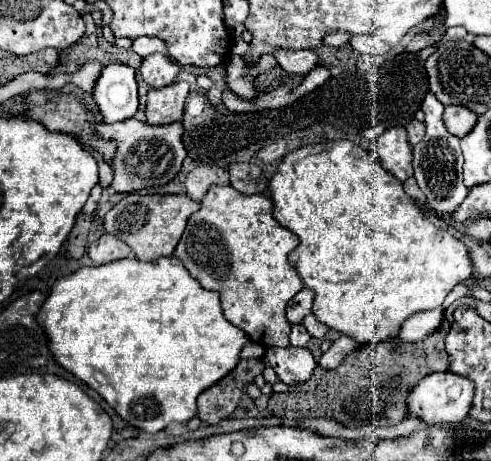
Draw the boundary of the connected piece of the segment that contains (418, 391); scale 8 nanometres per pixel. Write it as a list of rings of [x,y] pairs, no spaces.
[[[445,370],[421,378],[419,384],[413,388],[413,392],[409,394],[407,406],[409,406],[409,414],[419,416],[425,424],[445,426],[445,424],[459,424],[461,420],[465,420],[471,410],[473,398],[475,398],[475,386],[471,386],[471,380]]]

